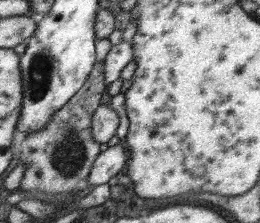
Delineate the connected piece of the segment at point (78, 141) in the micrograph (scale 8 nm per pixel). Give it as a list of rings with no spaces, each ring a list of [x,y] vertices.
[[[104,61],[96,63],[79,92],[73,95],[63,108],[55,112],[45,128],[31,132],[25,141],[21,142],[17,163],[26,162],[28,167],[21,179],[19,190],[38,190],[47,194],[69,196],[85,183],[93,161],[101,152],[101,144],[92,137],[91,124],[93,114],[101,105],[101,96],[105,94],[107,87],[104,83]]]

